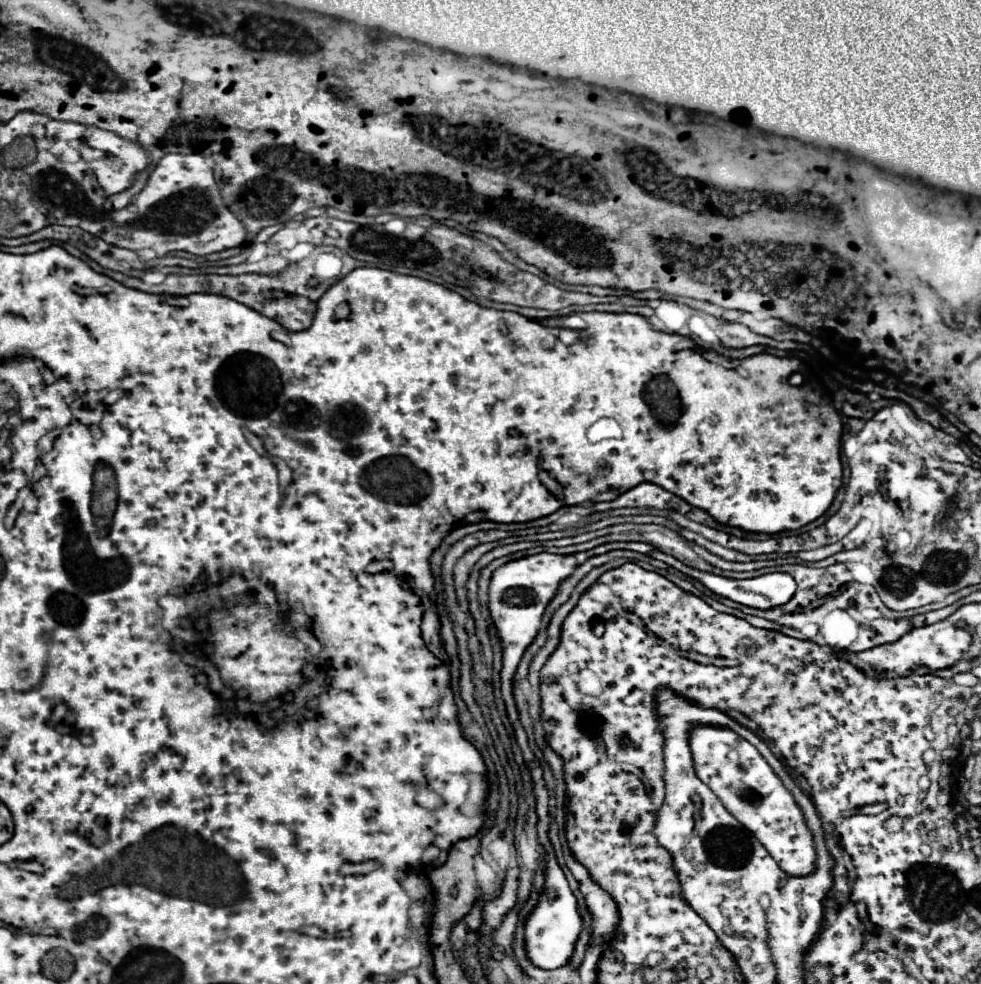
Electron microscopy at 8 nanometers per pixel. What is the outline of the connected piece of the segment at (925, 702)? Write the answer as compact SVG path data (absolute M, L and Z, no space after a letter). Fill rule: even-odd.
M627 562L619 568L613 568L609 572L605 572L599 580L599 584L607 584L621 600L623 608L613 608L611 604L605 602L595 602L587 596L581 596L577 606L569 612L569 616L565 618L563 626L561 626L561 638L557 648L553 650L553 654L547 658L545 666L541 668L541 720L543 720L543 728L547 732L547 742L549 746L561 756L563 760L563 778L565 778L565 792L567 792L567 802L569 802L569 822L565 824L565 838L569 844L571 854L575 856L577 862L581 862L587 872L591 874L591 878L615 900L617 910L619 910L619 922L617 928L613 932L613 938L609 942L611 948L619 950L623 954L623 958L645 958L649 952L659 950L661 946L675 946L679 944L679 936L685 928L695 930L701 938L703 944L711 946L713 942L713 932L711 928L705 924L705 920L695 914L687 902L681 898L681 890L679 890L679 880L675 878L675 872L671 870L671 858L669 854L655 842L653 836L653 822L655 822L655 812L659 810L661 802L663 802L663 754L661 754L661 746L663 746L663 736L659 732L659 724L655 718L655 710L653 710L653 694L659 686L667 686L671 690L675 690L677 694L683 694L685 698L691 698L695 702L699 702L701 706L707 708L717 708L725 714L729 714L731 718L735 718L741 726L747 726L749 730L753 730L753 722L755 722L755 734L759 734L759 738L763 738L763 742L767 742L771 746L771 752L785 764L789 766L787 772L791 774L791 778L801 786L801 790L811 798L811 802L815 802L819 814L839 814L843 810L849 808L859 808L865 804L877 804L877 802L885 802L889 804L891 812L895 814L903 814L903 818L911 818L911 822L917 822L915 816L919 816L921 806L919 806L919 778L927 774L927 764L923 760L925 750L931 748L931 742L927 742L927 738L923 738L923 730L927 728L927 712L929 712L929 702L933 698L935 692L939 692L939 678L933 674L907 674L907 676L897 676L891 680L879 680L875 676L867 676L861 670L853 668L847 660L843 660L839 654L827 654L821 646L813 644L813 642L805 642L805 640L795 640L789 638L781 632L773 632L773 630L759 630L753 628L751 624L747 624L741 618L735 618L731 614L723 614L713 610L707 602L703 602L701 598L683 592L681 588L677 588L675 584L671 584L669 580L665 580L663 576L659 576L657 572L647 572L643 568L639 568L633 562ZM601 626L605 632L601 636L595 636L595 628ZM581 668L589 668L591 672L595 672L599 676L599 680L603 682L603 694L601 696L583 696L577 690L573 690L573 678L575 672L579 672ZM803 758L807 758L807 769L803 770L803 776L795 770L795 766L799 766L799 762L803 762Z

